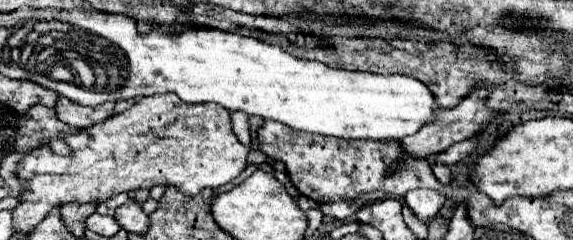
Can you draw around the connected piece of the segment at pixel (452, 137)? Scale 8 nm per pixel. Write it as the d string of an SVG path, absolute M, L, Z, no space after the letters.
M477 89L475 93L471 93L469 97L465 97L457 107L441 111L435 115L435 123L427 123L423 125L423 129L419 129L419 133L411 135L411 137L403 137L399 141L403 155L405 157L413 157L413 159L425 159L437 153L443 153L443 149L447 149L449 145L455 145L459 141L465 141L467 137L473 137L483 123L489 123L493 119L491 109L487 109L485 105L487 101L487 89Z

